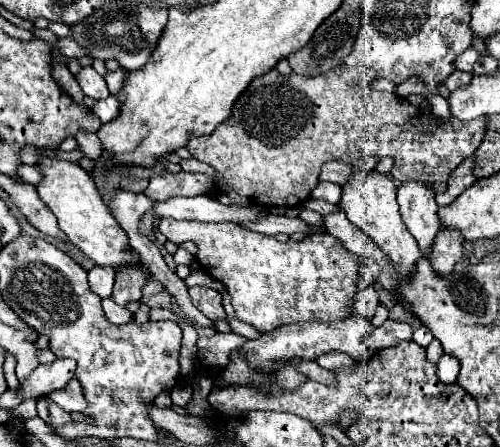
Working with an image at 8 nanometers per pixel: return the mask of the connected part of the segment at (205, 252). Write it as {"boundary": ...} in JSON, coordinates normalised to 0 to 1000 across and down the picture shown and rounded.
{"boundary":[[[344,485],[320,490],[320,521],[336,539],[368,544],[388,539],[396,553],[392,584],[408,611],[436,624],[464,664],[468,700],[480,718],[504,727],[512,740],[532,745],[572,723],[596,718],[664,718],[692,709],[716,664],[720,588],[708,566],[696,566],[676,535],[656,521],[628,521],[604,539],[556,539],[552,530],[516,526],[472,499],[396,499],[396,494],[352,494]]]}

